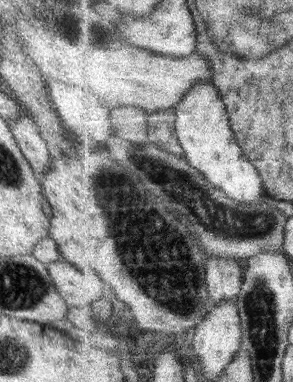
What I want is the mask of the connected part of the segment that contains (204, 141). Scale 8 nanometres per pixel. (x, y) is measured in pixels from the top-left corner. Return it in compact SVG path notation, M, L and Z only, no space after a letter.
M199 81L183 95L181 104L171 110L176 114L176 133L185 151L185 159L198 168L209 182L220 188L237 202L263 200L263 180L259 170L247 160L229 124L223 98L213 83Z

